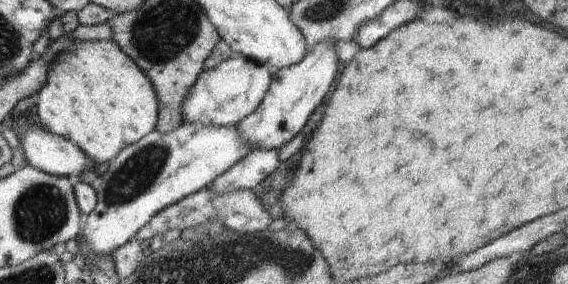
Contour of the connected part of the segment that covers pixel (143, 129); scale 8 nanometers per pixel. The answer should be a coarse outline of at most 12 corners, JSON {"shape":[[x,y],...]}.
{"shape":[[111,39],[50,62],[31,116],[104,164],[155,132],[149,78]]}

